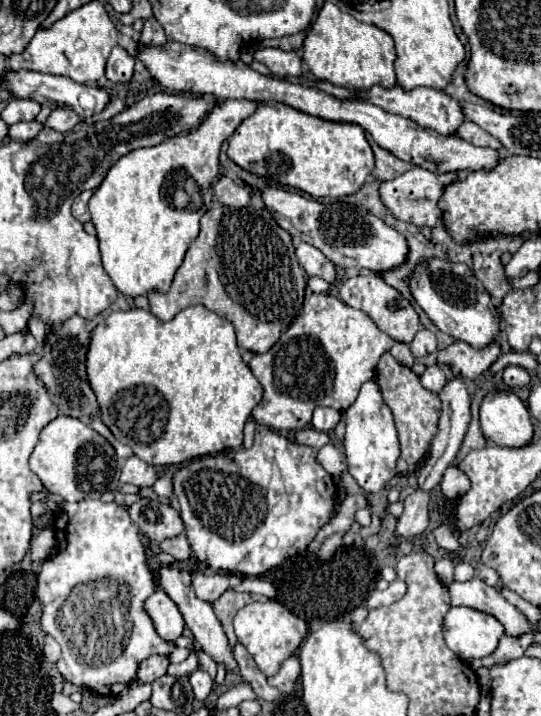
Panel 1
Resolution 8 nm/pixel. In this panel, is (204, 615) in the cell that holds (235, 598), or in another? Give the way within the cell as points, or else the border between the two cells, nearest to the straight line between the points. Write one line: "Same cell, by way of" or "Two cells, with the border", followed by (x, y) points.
Two cells, with the border (213, 604), (214, 612), (216, 613), (218, 620), (220, 620), (221, 622), (222, 628), (226, 633), (229, 645), (231, 646), (231, 649), (234, 650)

